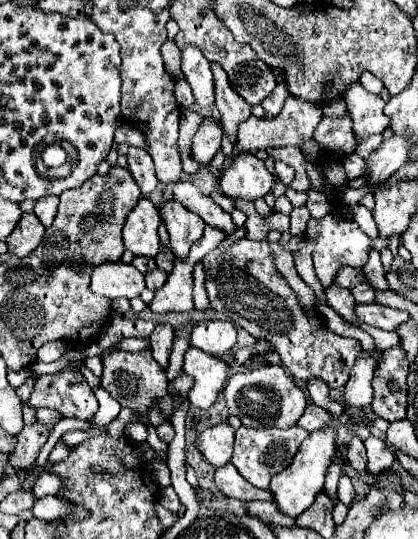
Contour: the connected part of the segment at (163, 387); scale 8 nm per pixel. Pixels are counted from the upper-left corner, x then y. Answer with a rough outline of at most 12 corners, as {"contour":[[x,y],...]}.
{"contour":[[143,353],[103,357],[101,387],[133,411],[167,395],[167,375]]}

